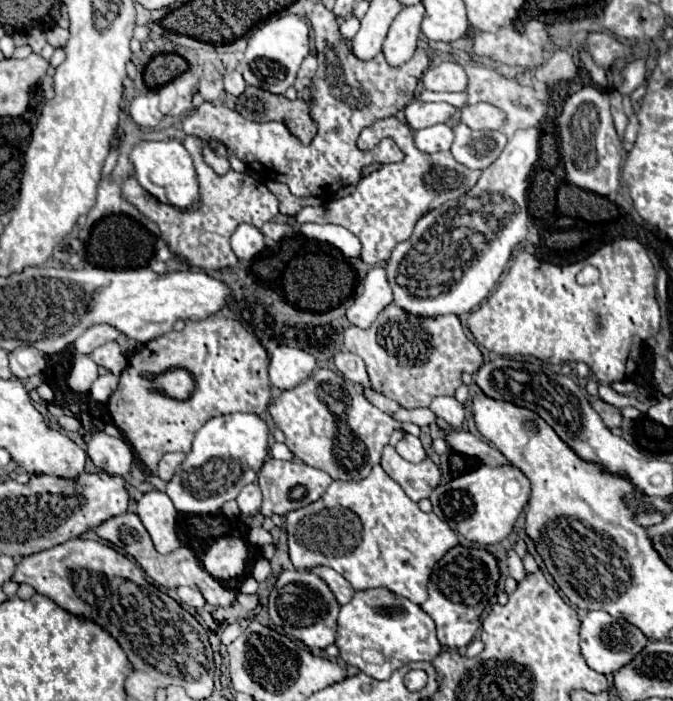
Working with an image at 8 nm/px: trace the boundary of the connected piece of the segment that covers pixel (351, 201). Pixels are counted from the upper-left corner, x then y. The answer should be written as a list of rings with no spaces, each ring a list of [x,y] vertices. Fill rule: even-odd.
[[[395,117],[379,119],[365,131],[361,131],[359,147],[375,147],[383,137],[391,137],[397,147],[405,153],[405,159],[401,163],[383,165],[381,169],[373,171],[371,175],[363,177],[355,189],[355,193],[335,199],[319,205],[319,207],[305,207],[299,211],[299,223],[333,223],[349,229],[359,241],[361,241],[361,253],[359,259],[377,265],[381,261],[387,261],[393,247],[401,241],[407,241],[413,233],[415,223],[429,213],[435,207],[441,207],[449,199],[459,199],[465,195],[479,179],[481,171],[473,171],[467,167],[461,167],[451,151],[445,153],[421,153],[417,147],[413,147],[413,133],[411,129],[397,121]]]

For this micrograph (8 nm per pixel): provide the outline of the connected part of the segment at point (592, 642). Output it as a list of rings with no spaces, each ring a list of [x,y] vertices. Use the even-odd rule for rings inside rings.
[[[589,611],[581,621],[581,655],[597,673],[611,675],[613,671],[617,671],[617,667],[629,663],[629,659],[633,659],[647,643],[649,641],[645,639],[645,635],[641,635],[641,631],[637,631],[637,627],[625,623],[625,619],[611,617],[607,611]]]

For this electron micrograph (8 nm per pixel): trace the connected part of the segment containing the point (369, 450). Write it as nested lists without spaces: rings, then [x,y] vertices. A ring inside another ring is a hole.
[[[317,369],[305,383],[281,391],[281,395],[271,401],[269,413],[285,433],[289,451],[303,463],[329,473],[335,481],[359,481],[369,477],[393,429],[399,427],[391,415],[371,405],[355,383],[331,369]]]

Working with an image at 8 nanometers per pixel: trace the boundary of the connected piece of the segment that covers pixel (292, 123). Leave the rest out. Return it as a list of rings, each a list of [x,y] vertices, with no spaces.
[[[247,87],[237,99],[235,111],[249,121],[279,121],[287,125],[291,135],[295,135],[303,145],[309,145],[317,133],[317,125],[309,115],[309,105],[301,99],[289,101],[283,95],[273,95],[257,87]]]

